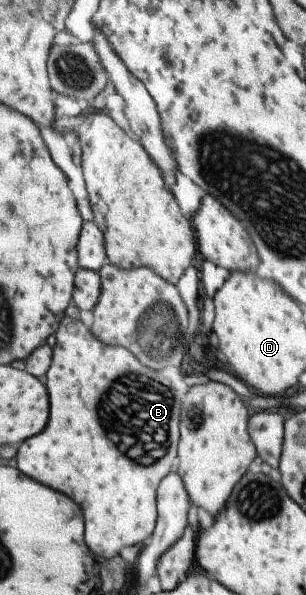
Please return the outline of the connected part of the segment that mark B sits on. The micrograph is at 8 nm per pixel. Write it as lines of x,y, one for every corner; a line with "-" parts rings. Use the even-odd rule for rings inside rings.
66,316
56,333
53,363
46,375
50,393
50,423
41,434
21,444
18,468
33,480
73,498
83,508
86,542
101,559
121,555
123,548
146,543
157,527
157,490
173,470
179,448
183,400
171,382
143,366
129,349
109,346
94,336
81,320
-
127,454
165,454
155,464
137,462

